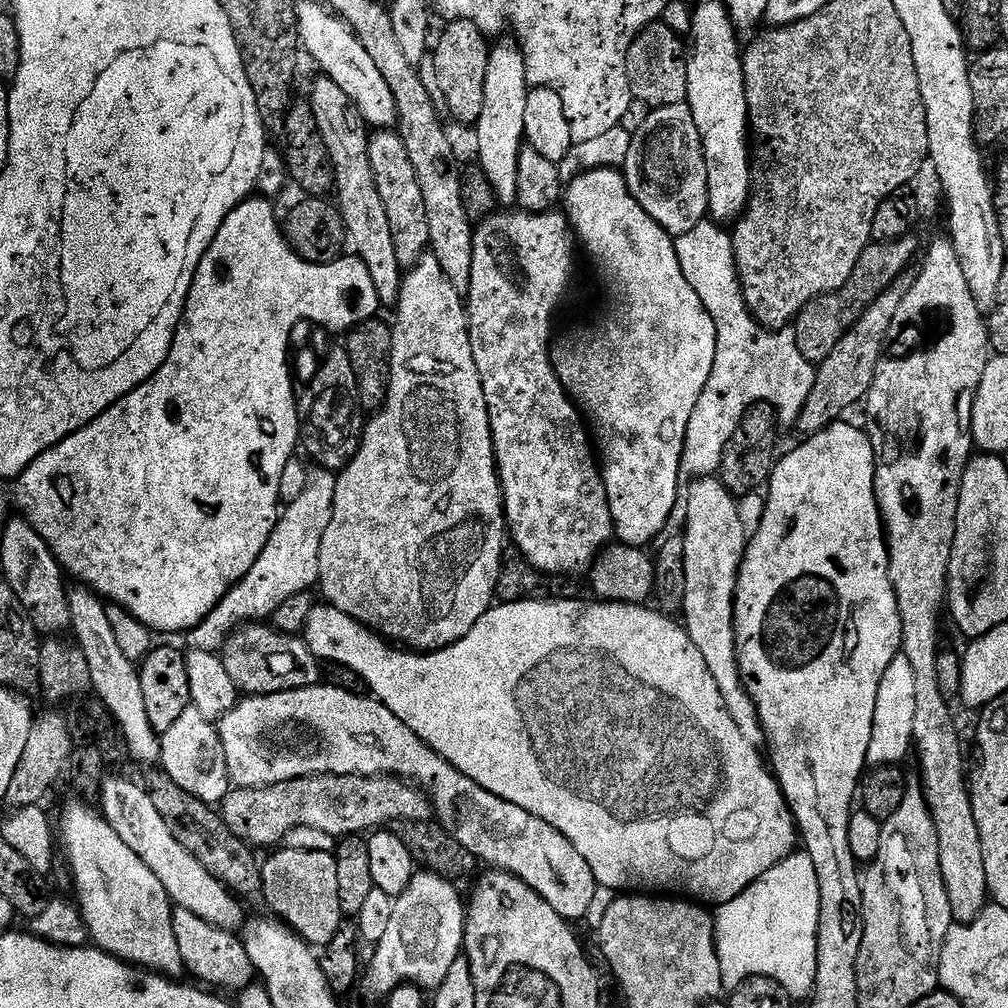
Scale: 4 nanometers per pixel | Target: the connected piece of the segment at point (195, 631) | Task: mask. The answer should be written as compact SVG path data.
M320 466L308 476L308 481L304 484L304 489L292 500L292 505L285 507L280 513L280 518L276 522L276 528L270 534L258 562L250 566L250 570L243 578L236 583L232 589L224 595L222 602L206 616L204 621L196 628L190 629L186 633L188 648L198 652L219 653L228 641L228 637L238 628L243 628L246 624L253 622L264 622L272 617L274 610L286 602L286 598L294 598L294 594L309 591L319 581L320 571L318 570L318 558L320 557L320 547L322 538L326 534L326 526L330 526L330 518L334 510L334 494L336 493L336 476L329 469Z

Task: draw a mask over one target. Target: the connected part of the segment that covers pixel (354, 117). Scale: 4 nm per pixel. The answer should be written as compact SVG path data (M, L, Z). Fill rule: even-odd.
M320 78L320 81L312 88L310 101L313 106L314 116L317 118L318 128L321 136L326 142L326 150L332 159L332 168L336 172L334 185L335 195L340 195L338 207L346 217L346 228L350 233L350 248L357 252L359 263L368 267L370 278L374 282L374 290L378 290L378 298L381 305L392 306L399 301L400 286L402 283L402 271L400 264L396 261L397 243L391 232L390 222L387 218L387 210L384 209L382 198L379 196L376 185L374 168L371 165L370 154L370 128L359 114L359 110L352 104L350 98L342 92L341 87L336 86L334 81L327 78Z

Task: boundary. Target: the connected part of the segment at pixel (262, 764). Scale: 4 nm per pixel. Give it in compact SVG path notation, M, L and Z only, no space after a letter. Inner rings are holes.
M321 682L315 688L296 688L292 692L241 699L218 721L231 783L236 788L255 788L285 784L306 776L395 776L415 782L426 790L431 807L440 815L439 823L461 846L470 850L477 861L484 863L485 860L493 864L493 869L520 877L520 881L530 885L563 920L583 921L590 902L598 897L598 885L586 858L582 858L577 848L545 820L539 820L522 810L522 806L514 806L467 780L453 764L446 763L430 745L422 742L422 738L418 738L418 734L403 724L382 701L363 695Z

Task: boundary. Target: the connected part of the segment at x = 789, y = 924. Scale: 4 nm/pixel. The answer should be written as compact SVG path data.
M799 855L780 860L762 878L730 902L719 905L714 916L718 962L728 986L739 986L753 978L780 985L793 1001L807 1001L816 987L816 931L820 917L820 887L818 874L807 867L800 868Z

